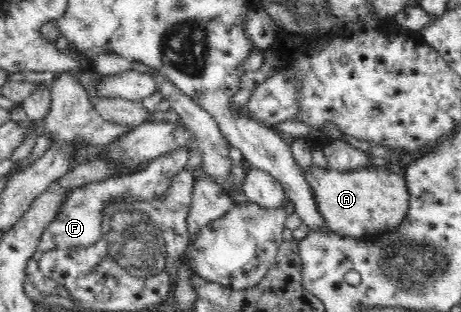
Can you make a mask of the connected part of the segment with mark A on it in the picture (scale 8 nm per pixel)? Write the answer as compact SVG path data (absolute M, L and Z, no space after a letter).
M312 164L310 169L305 171L305 176L314 190L318 208L326 218L329 230L339 237L351 240L373 240L381 234L396 232L399 229L398 225L406 219L410 201L406 180L387 168L368 165L356 171L334 171L328 167L324 169Z

